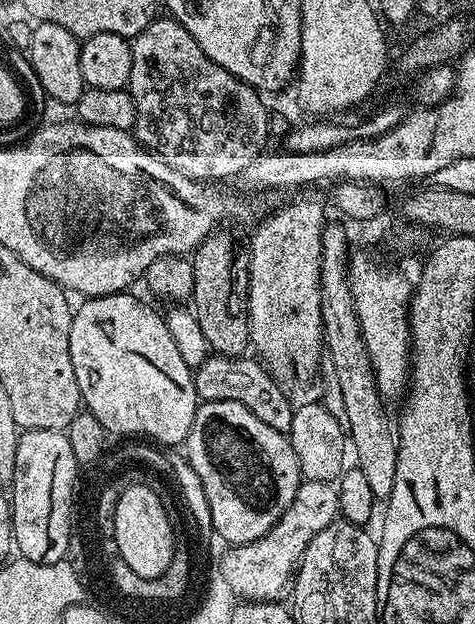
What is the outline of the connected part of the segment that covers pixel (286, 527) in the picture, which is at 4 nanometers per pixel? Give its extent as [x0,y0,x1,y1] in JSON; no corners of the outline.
[225,479,338,602]

